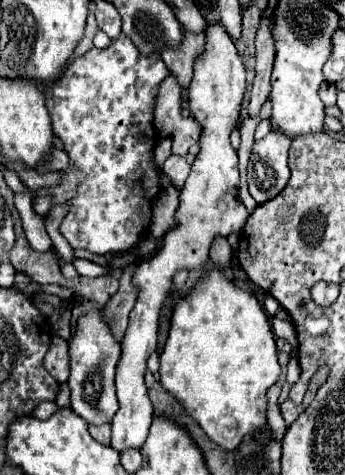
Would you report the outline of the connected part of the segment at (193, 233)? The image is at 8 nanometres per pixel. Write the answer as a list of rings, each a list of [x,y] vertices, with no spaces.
[[[207,24],[205,34],[205,50],[195,58],[193,64],[193,80],[189,86],[189,108],[193,118],[203,126],[203,136],[199,140],[201,152],[197,154],[191,174],[181,190],[181,202],[177,210],[179,226],[165,234],[161,248],[155,256],[141,260],[135,270],[135,284],[139,286],[139,298],[135,308],[129,314],[129,326],[123,336],[123,354],[117,364],[115,384],[119,410],[113,418],[113,436],[111,446],[121,452],[123,448],[139,448],[147,438],[151,420],[153,420],[153,404],[147,396],[145,372],[147,358],[157,348],[157,320],[163,300],[167,298],[173,282],[173,274],[179,268],[193,270],[203,266],[209,258],[209,246],[215,236],[229,236],[231,232],[241,232],[243,224],[249,218],[243,202],[239,200],[239,168],[237,168],[237,152],[231,148],[229,134],[233,130],[235,120],[239,118],[239,106],[245,94],[245,68],[241,56],[227,36],[223,24]]]

